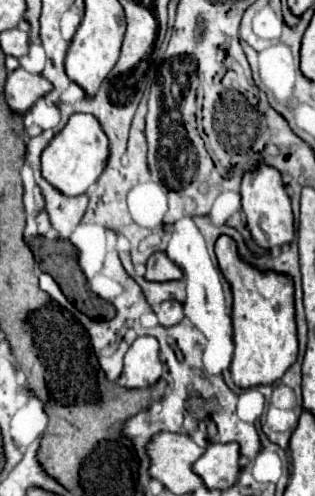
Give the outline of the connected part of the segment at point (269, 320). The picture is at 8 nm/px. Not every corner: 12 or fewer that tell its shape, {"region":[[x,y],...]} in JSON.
{"region":[[216,257],[234,295],[236,387],[278,381],[298,355],[290,277]]}

